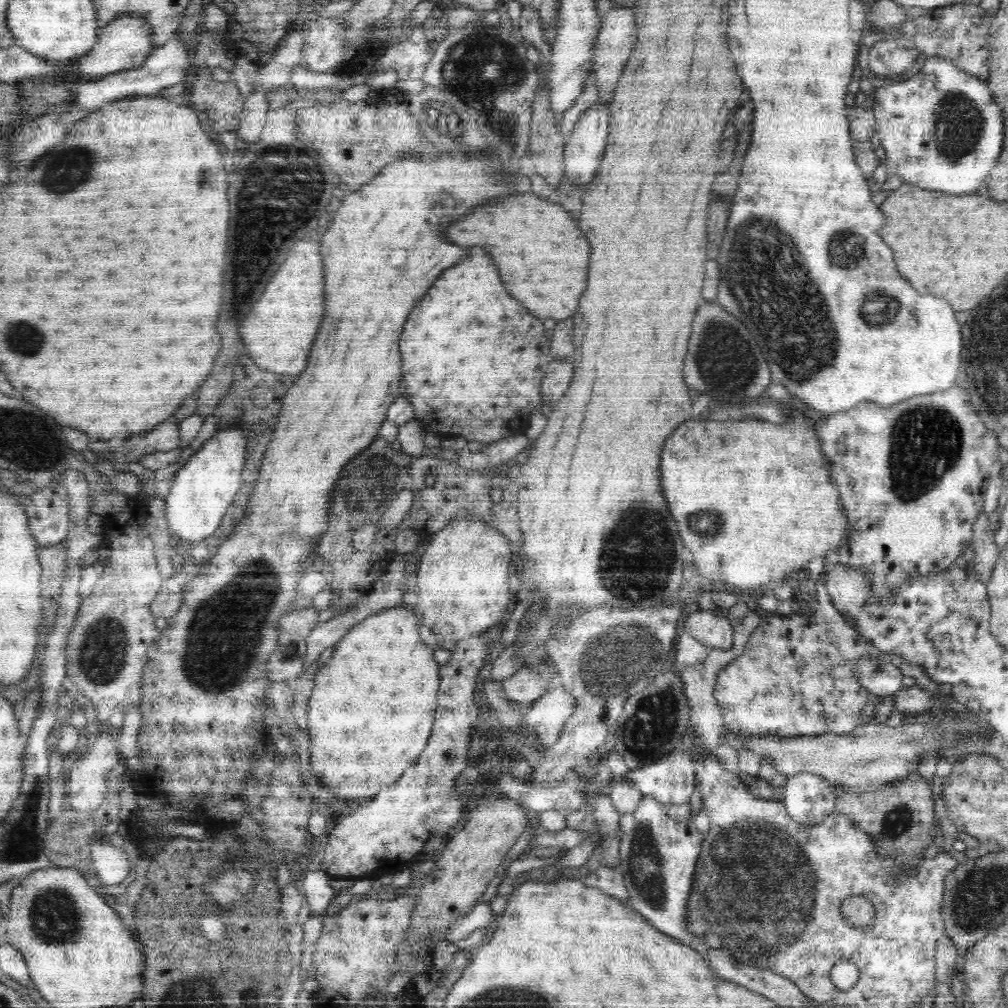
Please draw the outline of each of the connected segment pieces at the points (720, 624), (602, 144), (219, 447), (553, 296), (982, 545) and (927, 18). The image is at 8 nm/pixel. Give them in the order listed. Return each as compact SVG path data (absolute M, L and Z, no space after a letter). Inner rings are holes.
M712 610L690 612L684 627L686 633L712 649L730 650L734 644L734 625Z
M592 104L588 110L584 110L574 126L574 130L566 137L564 151L564 172L565 178L574 184L581 184L586 186L598 172L600 160L604 156L606 150L606 140L608 140L608 124L609 124L609 110L606 110L604 104Z
M224 427L217 430L215 436L207 440L185 463L183 468L179 468L171 478L171 487L168 496L164 498L164 513L170 527L170 532L174 536L176 543L194 544L200 543L204 539L211 537L218 531L226 511L232 506L234 497L243 485L244 462L246 460L246 437L240 427Z
M532 192L506 196L506 198L500 198L498 202L490 202L486 206L472 210L472 214L454 222L444 234L450 242L458 246L482 246L498 266L506 290L516 300L520 300L532 314L540 318L553 318L556 322L576 314L578 300L586 290L590 246L584 234L580 232L576 220L570 218L558 204L546 202Z
M982 512L973 526L974 572L985 585L991 577L994 565L998 562L1000 548L994 542L995 531L990 529L990 520Z
M962 1L945 7L927 9L926 14L919 15L918 18L908 17L902 24L905 27L903 37L912 42L916 50L920 52L920 58L918 58L920 64L936 55L946 57L964 72L987 82L991 67L990 49L987 45L991 20L992 13L984 10L981 5ZM974 18L980 18L980 26L974 25Z

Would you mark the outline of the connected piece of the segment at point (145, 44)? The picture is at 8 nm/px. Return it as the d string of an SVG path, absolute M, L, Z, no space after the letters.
M118 16L114 22L106 27L100 27L97 32L97 42L84 55L77 59L68 59L68 63L74 67L72 79L101 79L110 73L127 71L137 67L156 48L151 39L150 25L141 19L141 16Z

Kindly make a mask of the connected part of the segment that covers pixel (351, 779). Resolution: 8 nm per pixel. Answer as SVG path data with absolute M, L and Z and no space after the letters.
M402 604L367 616L334 645L332 656L315 676L308 704L311 768L332 794L348 802L368 800L382 786L394 784L406 768L416 764L432 731L440 684L439 665L433 657L434 650L420 642L420 619L416 620L416 616L412 607Z

